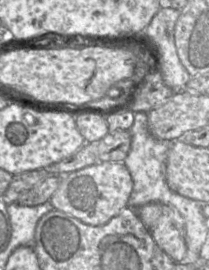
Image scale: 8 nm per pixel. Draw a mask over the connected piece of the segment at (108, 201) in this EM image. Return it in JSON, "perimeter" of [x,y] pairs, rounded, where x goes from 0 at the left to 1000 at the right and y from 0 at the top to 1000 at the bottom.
{"perimeter":[[[464,600],[301,652],[278,704],[239,737],[263,778],[311,785],[435,837],[483,837],[612,763],[636,663],[589,600]]]}

